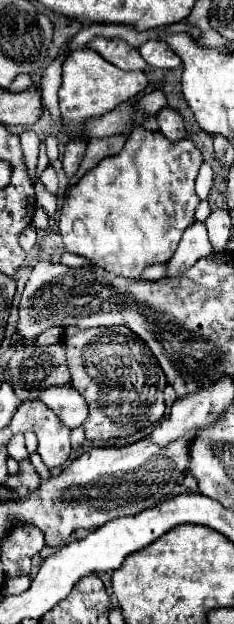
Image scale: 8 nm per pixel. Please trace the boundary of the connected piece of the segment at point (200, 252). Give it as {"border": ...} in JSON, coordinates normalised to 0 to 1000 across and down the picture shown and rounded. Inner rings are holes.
{"border":[[[833,356],[825,362],[808,362],[782,372],[782,381],[765,388],[765,397],[748,401],[748,407],[722,413],[714,436],[705,446],[756,446],[774,442],[799,429],[816,429],[859,410],[902,410],[919,407],[893,381],[885,381],[885,369],[868,356]]]}

